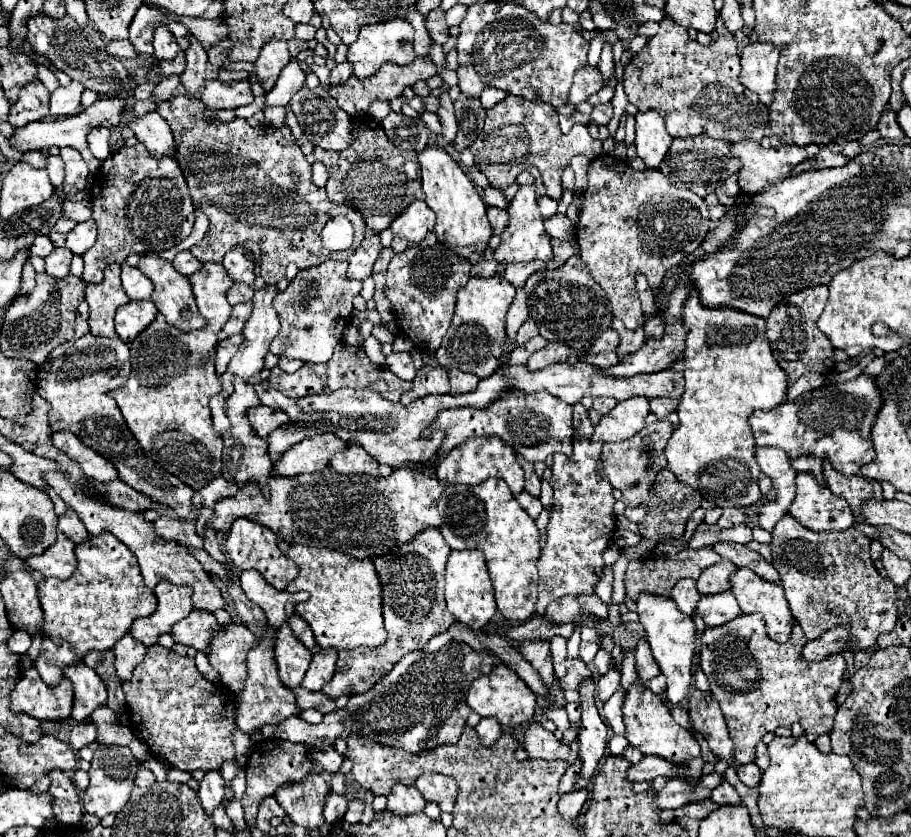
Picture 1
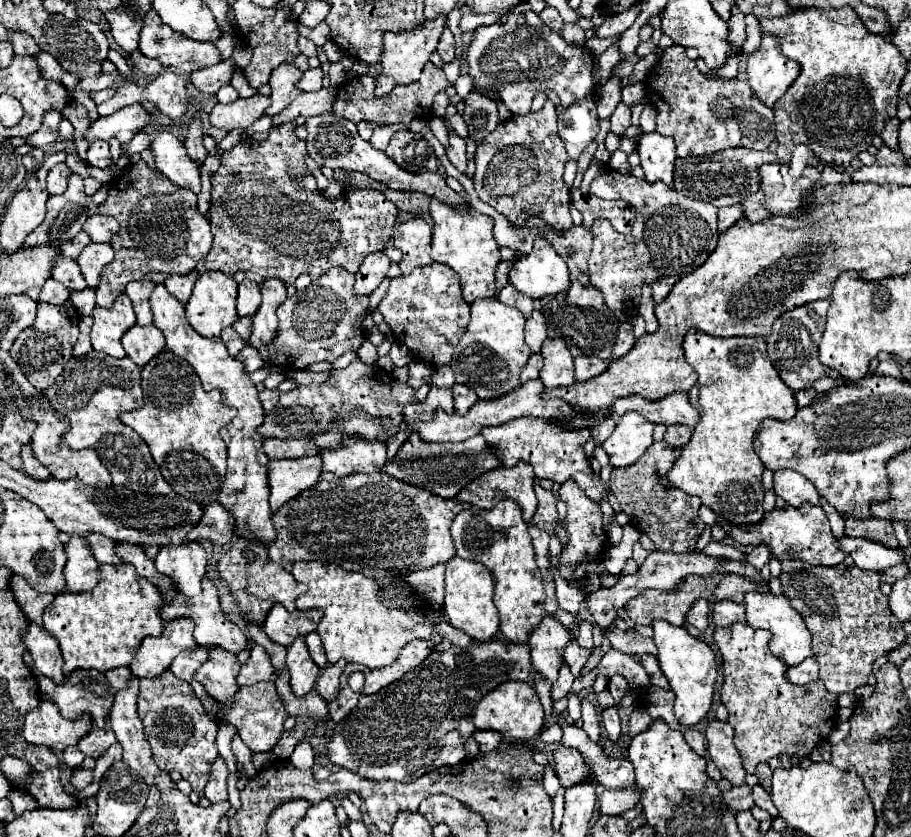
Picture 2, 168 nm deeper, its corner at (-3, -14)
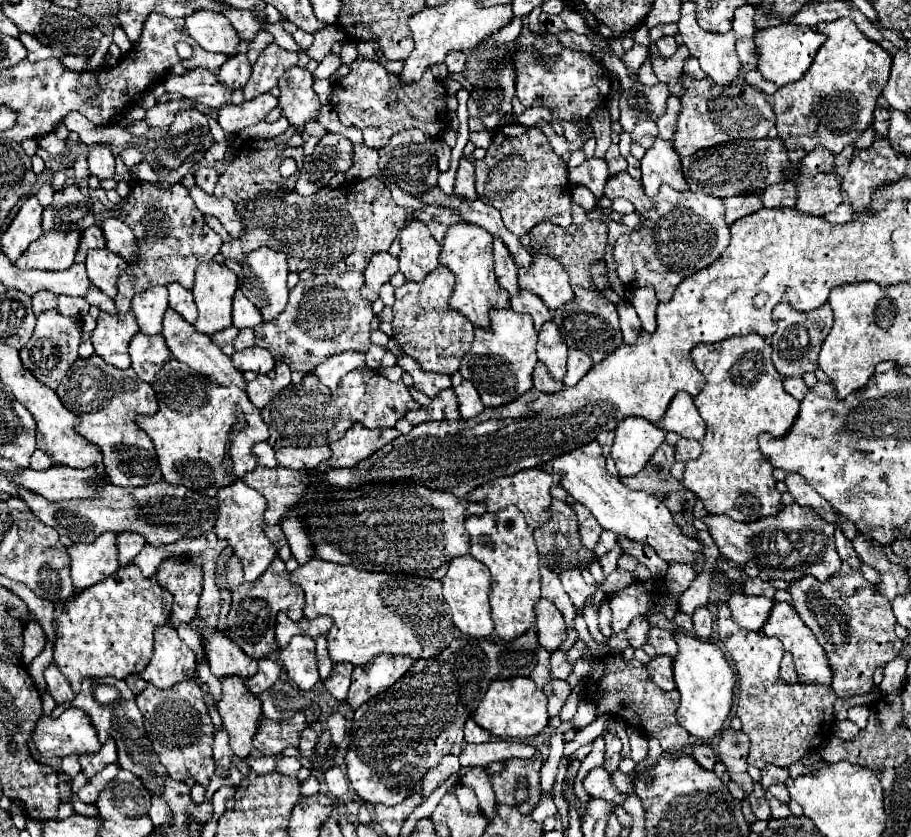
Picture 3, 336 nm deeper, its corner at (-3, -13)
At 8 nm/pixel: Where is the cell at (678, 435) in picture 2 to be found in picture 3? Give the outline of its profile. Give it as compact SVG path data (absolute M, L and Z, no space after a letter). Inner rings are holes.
M680 439L676 445L676 461L692 461L698 459L702 453L702 445L698 441L688 441L688 439Z

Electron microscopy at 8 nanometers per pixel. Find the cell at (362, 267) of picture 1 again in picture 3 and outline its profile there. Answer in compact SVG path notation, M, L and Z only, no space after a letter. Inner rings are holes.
M376 253L372 255L364 275L366 275L366 283L360 289L362 297L368 301L376 301L380 295L380 287L384 283L390 281L390 277L398 271L398 259L392 257L390 253Z

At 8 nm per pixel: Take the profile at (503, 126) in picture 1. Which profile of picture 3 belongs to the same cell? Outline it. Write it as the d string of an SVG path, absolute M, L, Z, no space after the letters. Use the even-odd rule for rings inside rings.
M506 123L492 131L492 145L482 161L476 161L476 193L486 205L500 211L506 229L516 237L530 233L534 225L552 221L568 227L572 223L572 193L568 169L560 155L556 155L538 127L524 127L520 123Z

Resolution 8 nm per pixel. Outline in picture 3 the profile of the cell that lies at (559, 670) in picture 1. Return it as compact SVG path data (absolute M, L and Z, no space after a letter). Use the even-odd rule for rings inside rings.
M554 679L554 681L548 681L544 685L544 693L548 697L548 715L554 717L560 713L564 701L568 699L570 695L570 687L566 681L560 681L560 679Z

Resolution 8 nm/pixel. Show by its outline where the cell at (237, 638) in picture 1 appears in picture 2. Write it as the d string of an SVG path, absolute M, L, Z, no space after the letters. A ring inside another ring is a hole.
M254 644L250 650L248 662L242 664L242 668L236 676L236 684L238 684L238 688L244 688L244 686L258 684L262 680L270 680L272 676L274 676L274 666L270 664L270 656L266 654L266 650L262 646Z

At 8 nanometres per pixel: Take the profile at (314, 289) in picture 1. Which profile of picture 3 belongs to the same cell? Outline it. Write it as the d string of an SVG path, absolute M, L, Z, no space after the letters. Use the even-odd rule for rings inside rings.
M340 273L340 275L316 275L316 277L312 277L312 279L308 279L308 281L298 281L298 285L294 287L294 289L290 289L290 299L288 299L288 305L286 305L286 309L276 317L276 319L272 319L272 321L266 321L266 323L262 323L262 333L258 333L258 327L254 329L254 333L256 333L256 345L258 347L264 347L264 349L268 349L270 353L272 353L272 357L276 359L276 363L280 363L280 361L284 361L292 371L302 371L302 373L310 373L310 371L314 371L314 367L318 365L318 363L322 363L326 357L330 357L330 355L336 355L336 353L340 353L340 351L348 351L348 349L352 349L352 351L360 351L360 353L366 353L368 351L368 347L372 345L370 343L370 321L372 321L372 317L374 317L374 311L372 311L372 303L370 301L366 301L362 295L360 295L360 287L364 285L364 273Z

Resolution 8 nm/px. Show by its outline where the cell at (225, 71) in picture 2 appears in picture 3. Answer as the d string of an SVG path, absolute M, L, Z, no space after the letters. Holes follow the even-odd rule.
M236 55L236 57L230 57L218 71L218 79L222 81L222 85L226 85L228 89L242 89L248 79L252 75L252 65L248 61L246 55Z

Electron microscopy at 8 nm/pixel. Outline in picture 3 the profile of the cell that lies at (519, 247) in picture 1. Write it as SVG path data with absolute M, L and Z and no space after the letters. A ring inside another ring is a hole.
M534 255L532 269L518 269L518 287L538 295L550 311L574 299L568 273L564 273L564 267L554 257Z

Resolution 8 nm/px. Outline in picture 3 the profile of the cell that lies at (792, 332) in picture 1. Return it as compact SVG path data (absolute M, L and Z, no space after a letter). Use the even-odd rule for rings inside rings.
M824 303L820 309L812 313L796 313L794 309L788 309L788 305L778 305L774 309L774 317L778 323L778 331L770 337L770 345L772 345L772 361L778 373L784 377L792 377L792 375L804 375L808 371L816 371L818 367L816 361L818 361L822 341L826 339L834 323L830 305Z

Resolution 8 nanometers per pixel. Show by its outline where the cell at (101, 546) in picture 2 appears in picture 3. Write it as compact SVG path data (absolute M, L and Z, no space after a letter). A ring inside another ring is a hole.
M120 533L118 535L118 557L122 565L128 565L144 547L144 537L136 533Z

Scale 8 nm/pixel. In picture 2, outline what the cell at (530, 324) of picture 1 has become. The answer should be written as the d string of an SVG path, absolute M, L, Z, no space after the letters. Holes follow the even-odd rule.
M534 302L532 318L526 322L524 336L526 336L526 344L530 346L532 352L540 352L542 342L548 338L548 334L544 330L544 316L540 314L540 306L536 306L536 302Z

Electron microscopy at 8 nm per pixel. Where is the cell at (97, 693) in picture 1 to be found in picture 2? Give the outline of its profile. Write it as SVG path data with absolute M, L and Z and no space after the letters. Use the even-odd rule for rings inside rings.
M106 716L104 728L98 728L96 722L92 722L88 734L84 734L84 736L80 738L78 748L80 748L86 756L98 758L98 756L102 756L102 754L116 742L116 738L114 738L114 734L112 734L112 728L110 728L110 722L108 722L108 720L110 720L110 718Z

